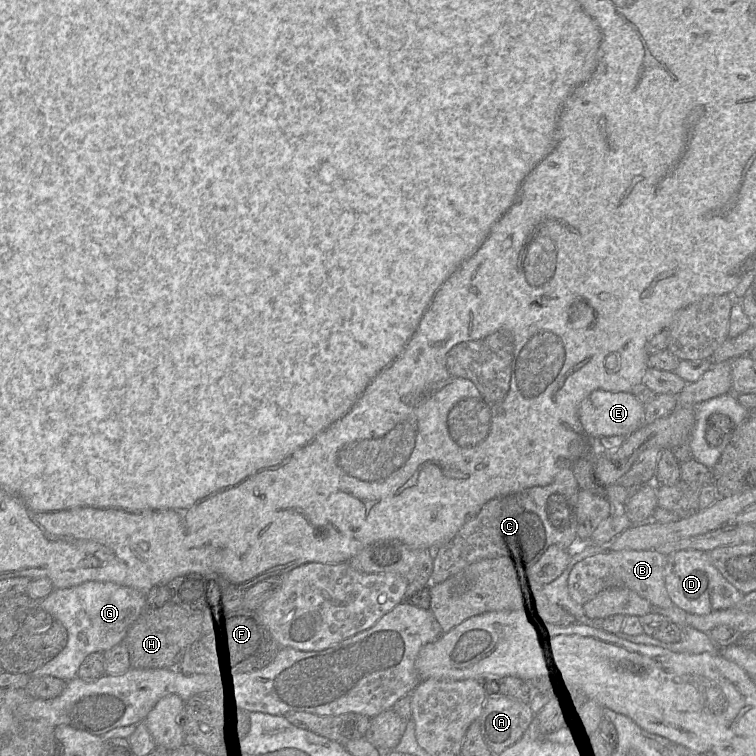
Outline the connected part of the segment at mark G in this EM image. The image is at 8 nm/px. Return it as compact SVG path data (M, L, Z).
M88 581L69 588L53 588L40 607L67 630L67 644L53 659L30 673L54 676L64 681L77 677L83 660L93 652L105 652L121 643L127 630L147 608L147 595L113 582Z

